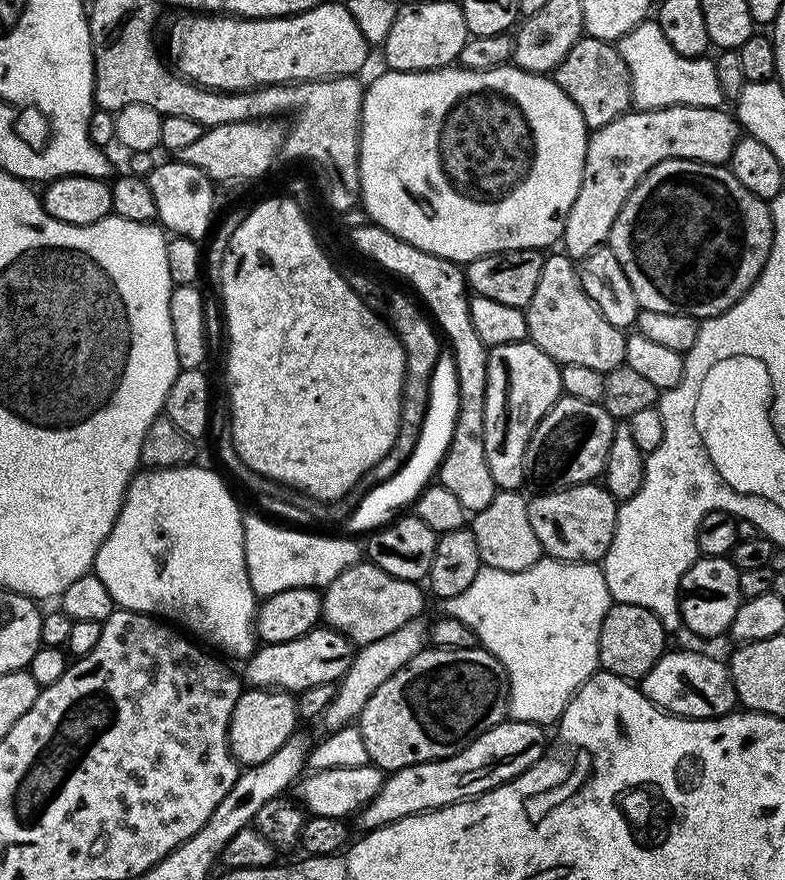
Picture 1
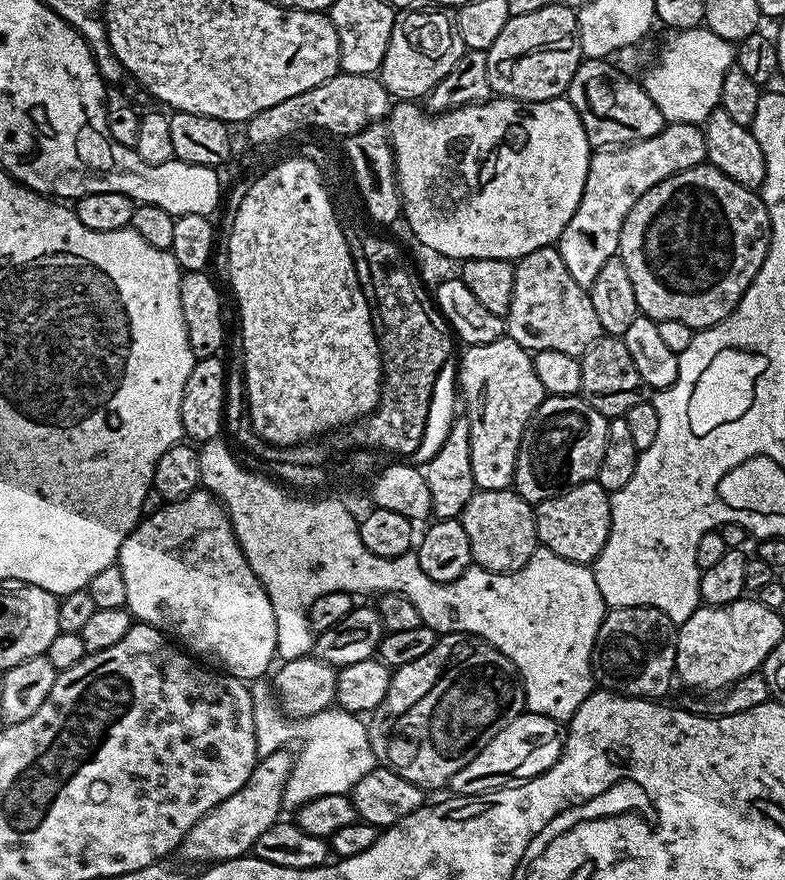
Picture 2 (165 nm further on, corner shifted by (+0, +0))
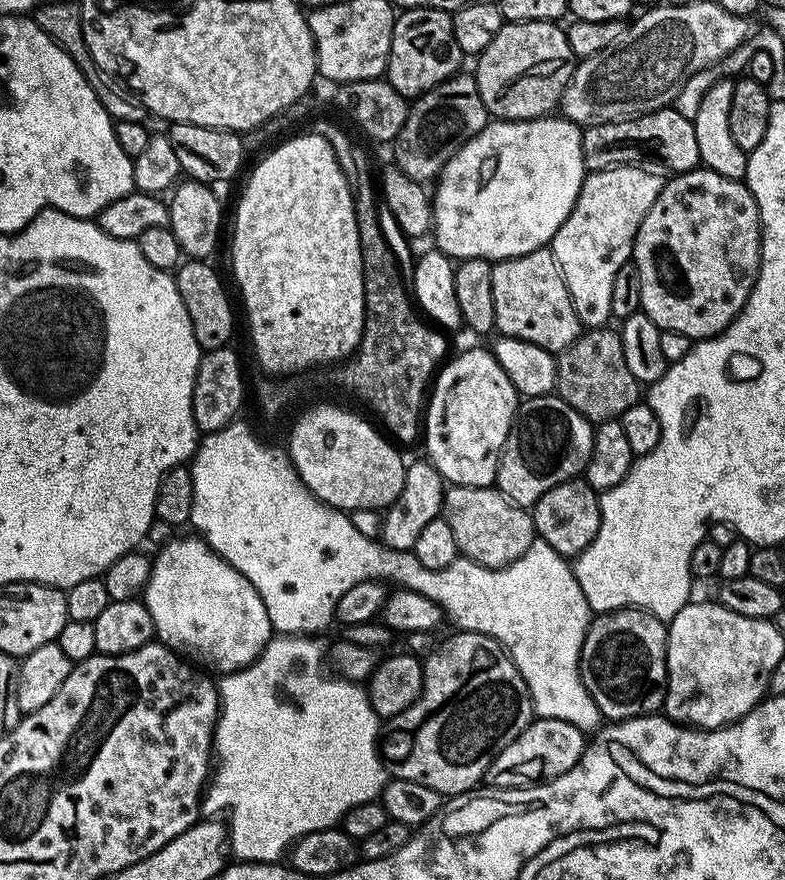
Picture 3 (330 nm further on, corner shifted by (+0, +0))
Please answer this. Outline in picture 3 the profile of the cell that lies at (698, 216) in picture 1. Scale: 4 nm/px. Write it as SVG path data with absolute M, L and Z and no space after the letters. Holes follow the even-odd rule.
M697 166L688 172L673 175L658 194L654 206L650 206L646 218L642 218L642 226L638 226L638 234L632 247L632 260L638 270L638 278L642 278L640 307L660 329L666 332L686 334L694 342L717 336L718 333L728 329L733 318L743 310L744 303L747 302L748 295L751 294L752 288L756 285L756 279L760 273L760 211L756 205L754 194L744 180L722 178L722 174L703 166Z

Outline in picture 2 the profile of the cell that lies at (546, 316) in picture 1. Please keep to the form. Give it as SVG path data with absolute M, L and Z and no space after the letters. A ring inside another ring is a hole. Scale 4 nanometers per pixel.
M549 246L534 250L515 261L514 267L514 294L510 294L510 310L506 317L507 339L518 342L518 346L527 348L532 354L542 350L558 350L561 354L570 354L577 358L600 340L600 323L594 310L594 302L590 302L588 297L589 289L574 282L570 270L566 270L566 262L562 262L559 247Z

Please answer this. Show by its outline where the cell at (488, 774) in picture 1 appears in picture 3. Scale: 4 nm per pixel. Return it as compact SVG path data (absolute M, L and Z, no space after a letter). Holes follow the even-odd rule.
M533 719L528 728L522 730L522 734L518 734L518 738L514 738L514 742L510 742L510 746L506 746L506 750L502 750L502 754L494 758L494 762L490 762L483 783L490 788L527 788L533 784L550 781L555 776L566 774L566 770L570 770L579 762L585 743L585 733L580 732L578 726L570 726L570 722Z

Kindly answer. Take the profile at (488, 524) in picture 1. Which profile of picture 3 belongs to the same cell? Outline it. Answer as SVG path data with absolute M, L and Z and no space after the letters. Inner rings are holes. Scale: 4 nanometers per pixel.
M452 486L447 489L444 493L444 511L442 513L442 519L446 522L450 522L450 531L454 534L454 539L458 542L458 550L460 556L465 560L473 560L478 562L482 566L487 568L505 568L510 566L510 562L514 562L518 558L522 558L522 554L526 554L526 550L530 550L530 546L537 540L536 527L532 521L531 511L527 507L518 505L510 499L506 494L502 494L500 489L493 486L490 488L475 488L474 486Z

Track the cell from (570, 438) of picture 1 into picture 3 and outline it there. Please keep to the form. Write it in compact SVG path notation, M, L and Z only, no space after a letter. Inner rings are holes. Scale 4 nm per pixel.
M555 394L525 399L500 455L495 487L518 505L536 504L546 490L583 473L592 453L593 431L588 419Z

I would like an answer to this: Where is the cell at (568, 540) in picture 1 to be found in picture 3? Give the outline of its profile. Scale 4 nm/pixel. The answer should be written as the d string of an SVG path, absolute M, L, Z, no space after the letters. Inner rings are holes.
M577 478L567 480L542 494L536 504L531 505L532 521L539 539L545 540L559 556L575 558L580 555L598 534L600 525L600 498L595 488L587 480Z

